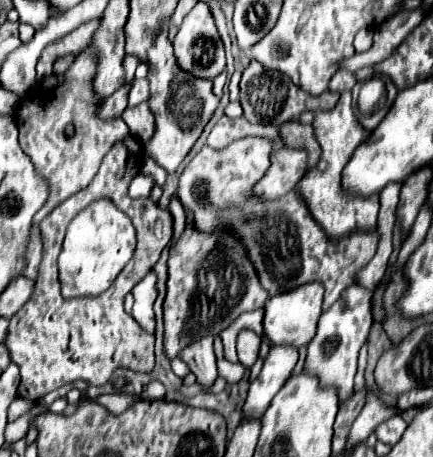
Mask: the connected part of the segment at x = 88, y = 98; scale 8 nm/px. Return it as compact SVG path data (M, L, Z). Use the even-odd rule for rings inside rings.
M83 51L77 55L75 63L71 65L71 69L65 75L51 75L45 77L43 81L39 81L39 85L43 87L35 87L25 99L19 101L17 105L17 123L19 123L19 143L23 147L23 151L31 157L37 173L41 177L45 177L45 181L49 181L49 197L45 201L45 205L35 213L35 221L39 223L43 221L57 205L61 205L65 199L69 199L73 193L77 193L79 189L85 189L93 177L99 171L99 165L103 161L103 157L109 153L109 149L117 143L123 141L129 135L129 129L125 125L123 119L109 119L109 121L101 121L95 117L97 105L99 105L99 97L93 91L93 81L95 77L95 55L91 51ZM69 123L75 123L75 133L69 137L65 133L65 127Z

